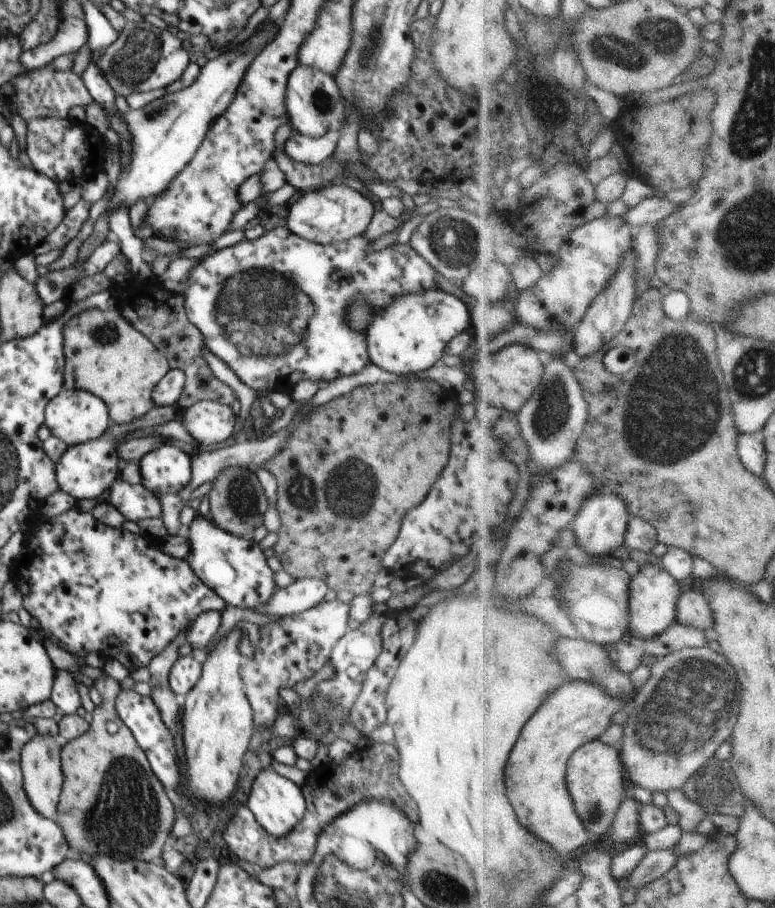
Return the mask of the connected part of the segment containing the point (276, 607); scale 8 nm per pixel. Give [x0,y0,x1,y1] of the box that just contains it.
[252,577,328,616]

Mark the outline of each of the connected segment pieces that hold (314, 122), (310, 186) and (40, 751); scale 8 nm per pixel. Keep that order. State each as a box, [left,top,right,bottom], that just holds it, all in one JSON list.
[[286,65,346,138],[272,127,345,192],[20,734,64,823]]

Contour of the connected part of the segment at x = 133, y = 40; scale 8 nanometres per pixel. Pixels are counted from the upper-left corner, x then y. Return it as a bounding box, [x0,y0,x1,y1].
[93,21,193,100]

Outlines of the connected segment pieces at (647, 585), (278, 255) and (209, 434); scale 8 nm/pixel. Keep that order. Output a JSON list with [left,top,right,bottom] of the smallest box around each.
[[631,566,682,638],[184,227,438,395],[181,398,236,446]]

